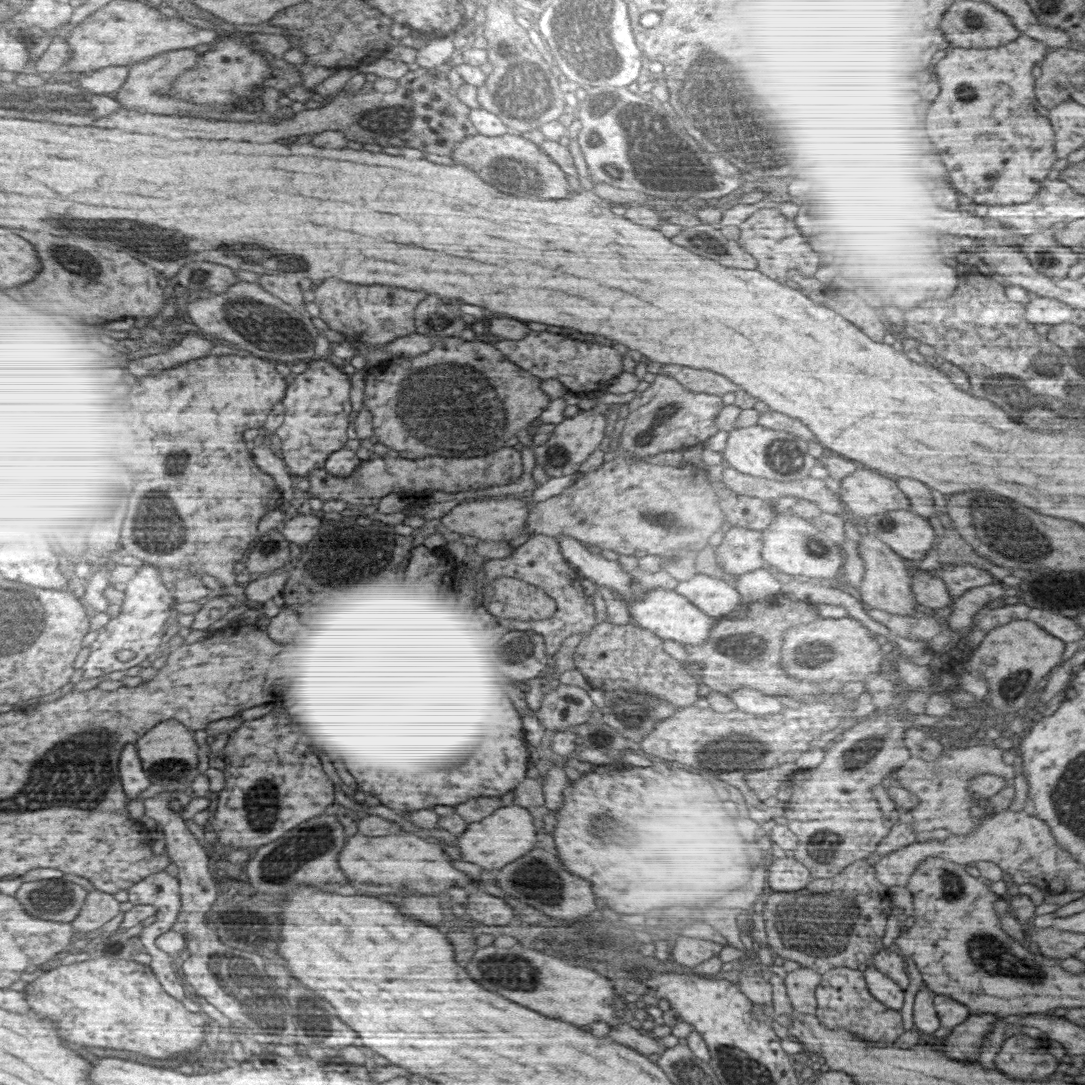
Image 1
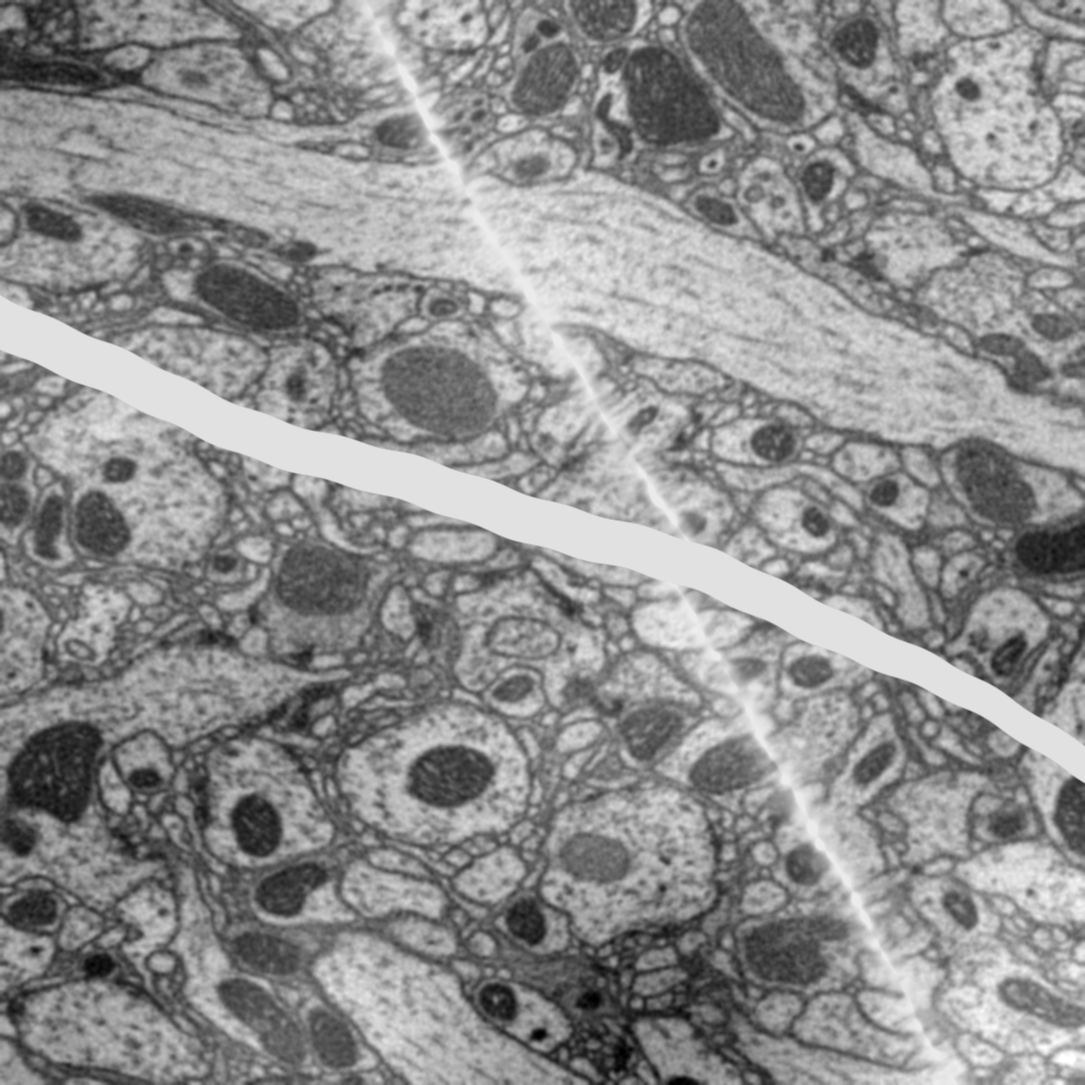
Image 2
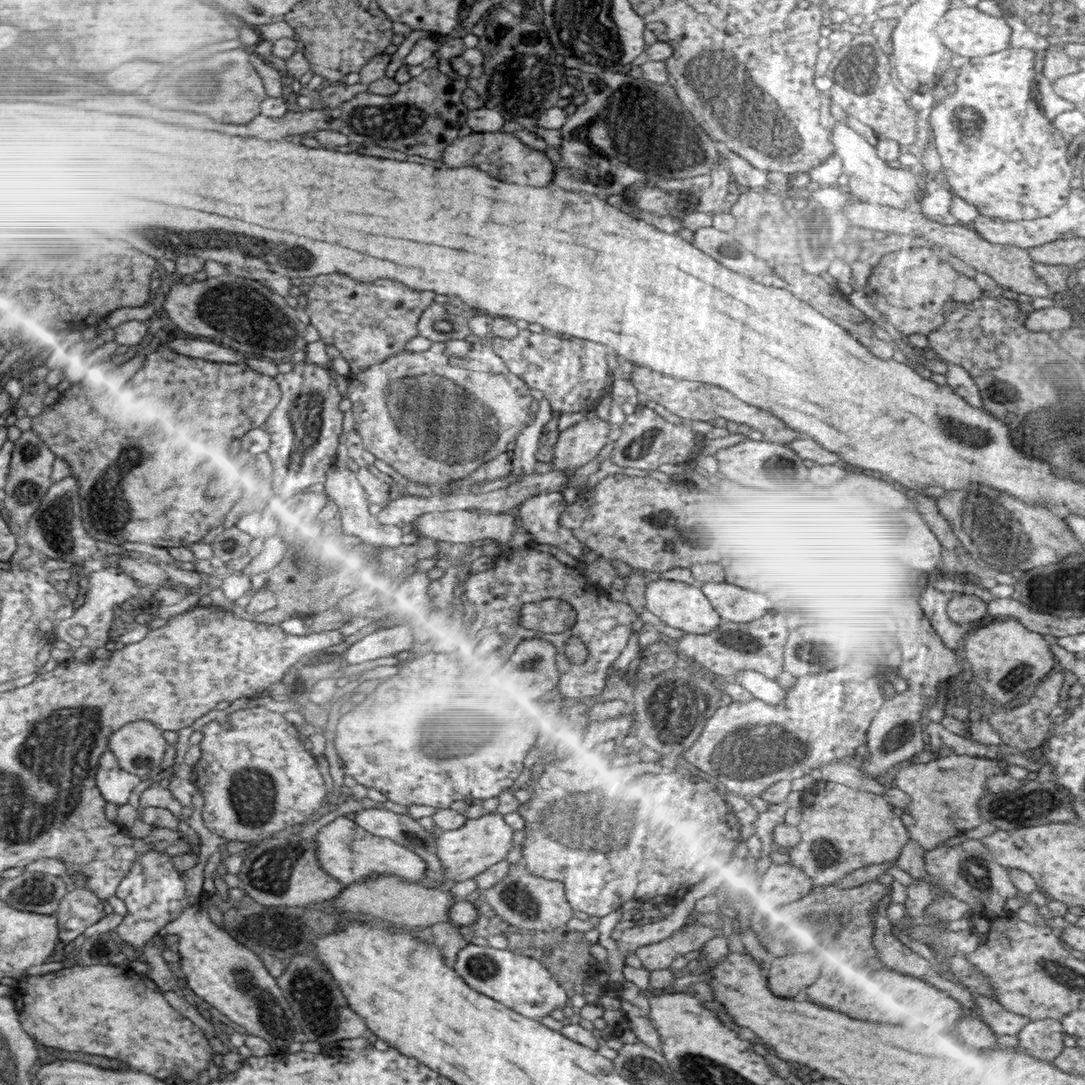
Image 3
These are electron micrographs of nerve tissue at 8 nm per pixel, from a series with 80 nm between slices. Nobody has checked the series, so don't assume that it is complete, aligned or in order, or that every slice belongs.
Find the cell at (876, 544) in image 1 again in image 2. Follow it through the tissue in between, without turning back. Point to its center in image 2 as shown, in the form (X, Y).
(891, 560)

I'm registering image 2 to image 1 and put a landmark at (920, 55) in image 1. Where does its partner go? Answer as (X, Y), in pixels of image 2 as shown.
(925, 38)

